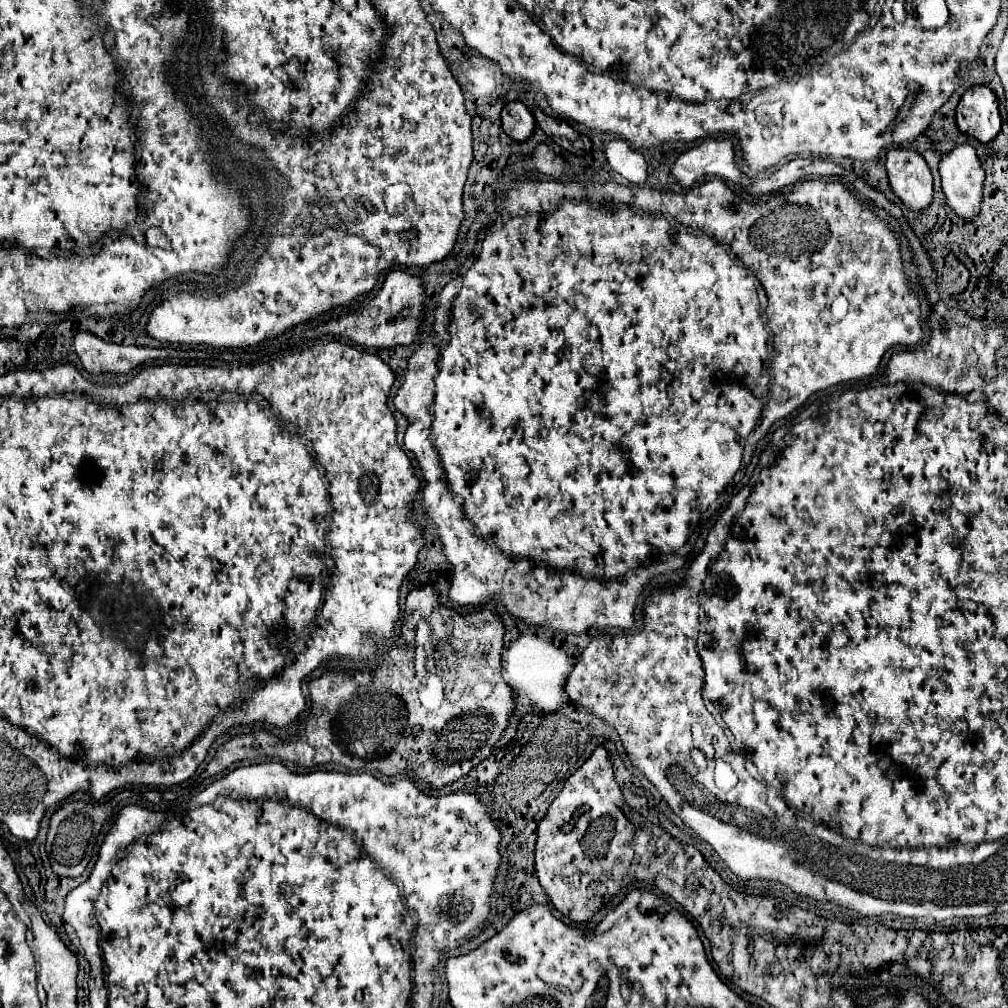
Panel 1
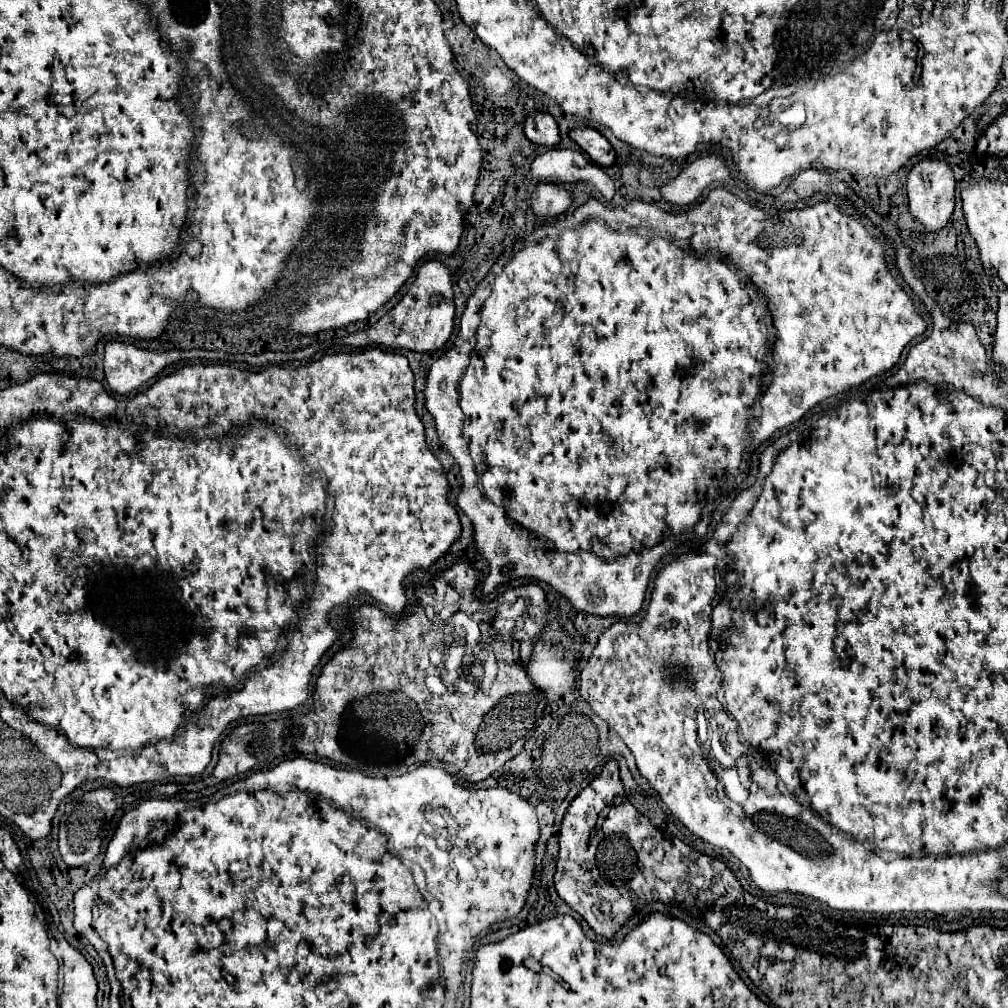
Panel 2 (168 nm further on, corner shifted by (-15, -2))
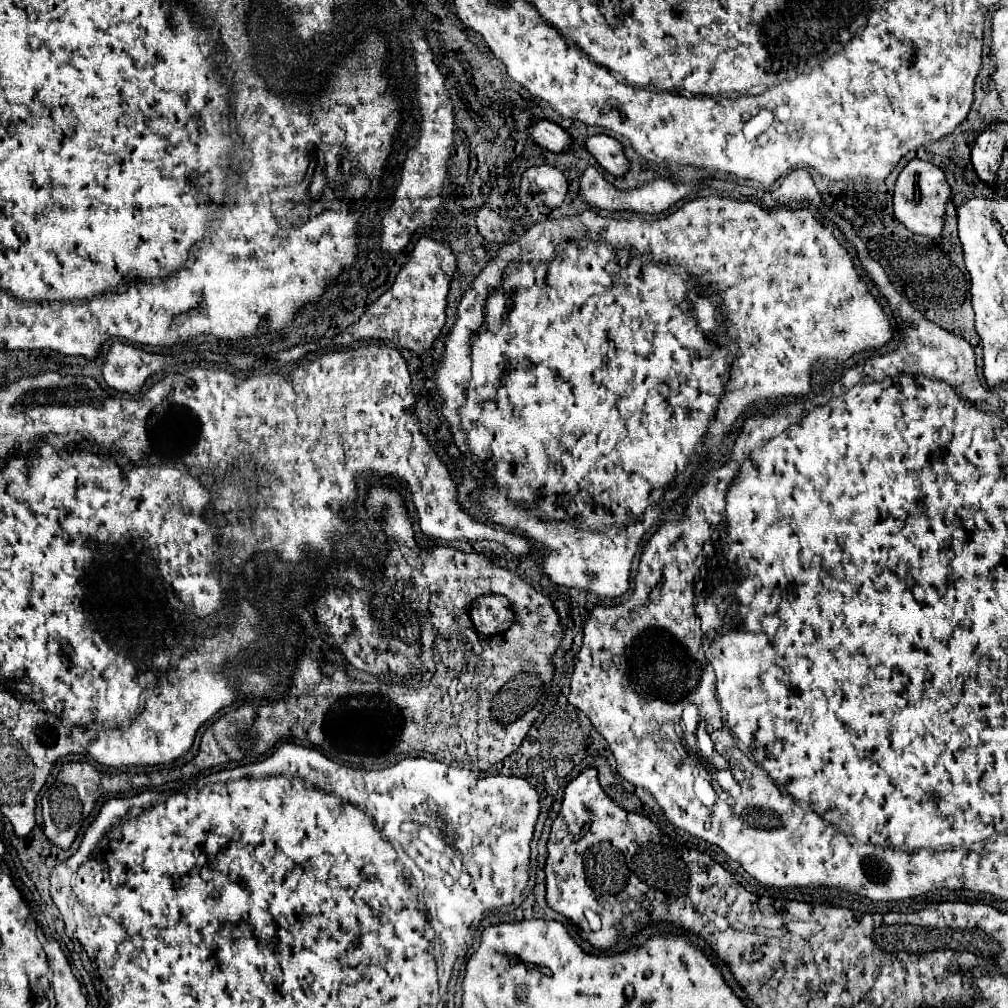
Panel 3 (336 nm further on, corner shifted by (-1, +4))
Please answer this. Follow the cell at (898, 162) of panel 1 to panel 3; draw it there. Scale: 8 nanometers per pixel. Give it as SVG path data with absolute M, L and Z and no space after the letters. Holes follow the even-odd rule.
M912 159L902 169L902 173L896 181L896 187L894 187L894 215L912 233L934 239L934 237L940 237L940 233L942 233L948 197L950 197L950 185L946 183L942 169L928 161ZM916 189L918 189L918 193L916 193Z

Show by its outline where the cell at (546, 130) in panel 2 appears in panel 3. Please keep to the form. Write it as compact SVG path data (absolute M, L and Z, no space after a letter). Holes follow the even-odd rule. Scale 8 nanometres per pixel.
M546 119L534 121L530 127L530 135L540 147L546 147L548 151L554 151L554 153L570 147L570 135L562 131L560 125Z

